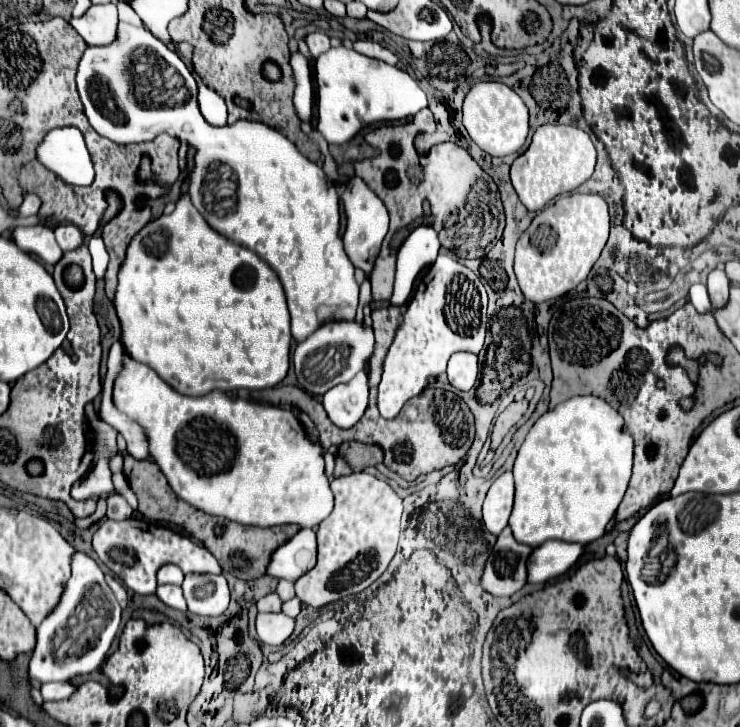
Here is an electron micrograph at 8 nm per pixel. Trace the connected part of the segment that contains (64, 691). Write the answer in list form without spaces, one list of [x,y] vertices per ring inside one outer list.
[[[47,682],[41,684],[41,694],[47,700],[65,700],[73,694],[75,686],[71,686],[69,682]]]

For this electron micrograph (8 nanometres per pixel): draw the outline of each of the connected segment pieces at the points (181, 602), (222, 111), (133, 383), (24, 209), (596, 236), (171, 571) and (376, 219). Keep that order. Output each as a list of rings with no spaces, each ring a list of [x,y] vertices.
[[[157,586],[157,596],[163,604],[167,604],[175,610],[187,610],[185,598],[181,594],[181,586]]]
[[[199,84],[199,110],[203,118],[207,118],[213,126],[225,126],[227,124],[227,106],[225,100],[207,88],[205,84]]]
[[[123,356],[123,370],[115,378],[113,402],[119,412],[135,420],[149,442],[149,458],[161,468],[177,498],[197,510],[223,516],[247,526],[299,524],[315,528],[333,510],[333,494],[325,476],[321,448],[307,440],[307,434],[291,410],[259,404],[243,398],[229,398],[223,390],[203,396],[185,396],[171,388],[147,364]]]
[[[25,194],[25,198],[23,198],[23,204],[17,208],[17,214],[15,214],[15,218],[33,216],[33,214],[37,214],[37,212],[39,212],[39,206],[41,206],[41,202],[39,202],[39,198],[37,198],[35,194]]]
[[[569,194],[543,208],[521,234],[515,252],[515,276],[531,302],[559,298],[587,278],[609,236],[607,202],[597,194]]]
[[[165,564],[157,570],[157,584],[181,584],[183,572],[175,564]]]
[[[353,176],[345,188],[345,192],[341,194],[341,202],[345,206],[345,214],[347,214],[347,228],[343,234],[343,244],[345,244],[345,252],[349,256],[349,260],[353,262],[355,268],[361,268],[365,274],[369,274],[369,270],[373,268],[373,258],[377,258],[381,242],[389,230],[389,216],[387,216],[387,208],[385,204],[377,198],[377,194],[357,176]]]

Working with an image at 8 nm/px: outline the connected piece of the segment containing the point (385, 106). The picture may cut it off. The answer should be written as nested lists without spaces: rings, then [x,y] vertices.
[[[345,46],[329,48],[315,58],[315,82],[319,88],[319,126],[317,130],[329,144],[353,140],[365,126],[383,120],[403,120],[427,106],[425,92],[405,70],[381,60],[367,58]]]

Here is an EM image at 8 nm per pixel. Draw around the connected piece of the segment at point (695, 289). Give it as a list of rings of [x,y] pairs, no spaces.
[[[693,284],[691,292],[689,292],[689,300],[695,306],[697,312],[709,312],[709,294],[707,288],[703,284]]]

